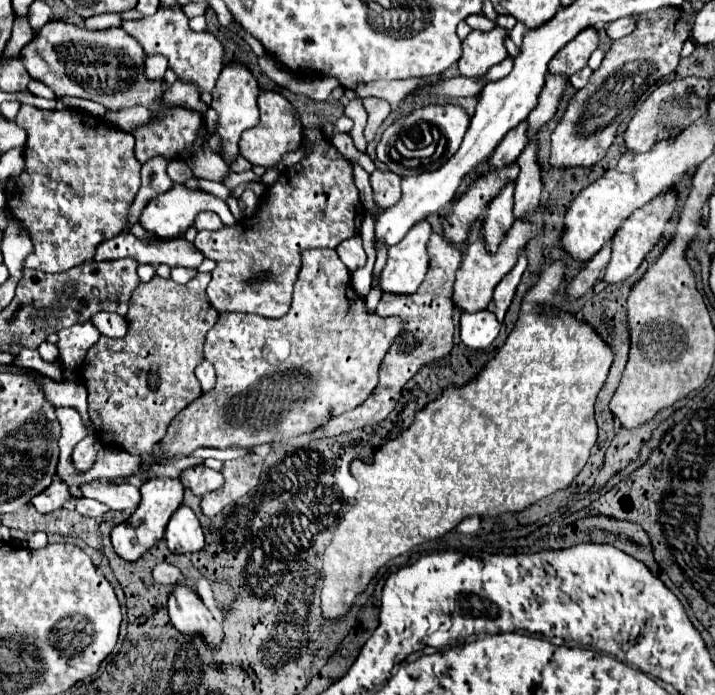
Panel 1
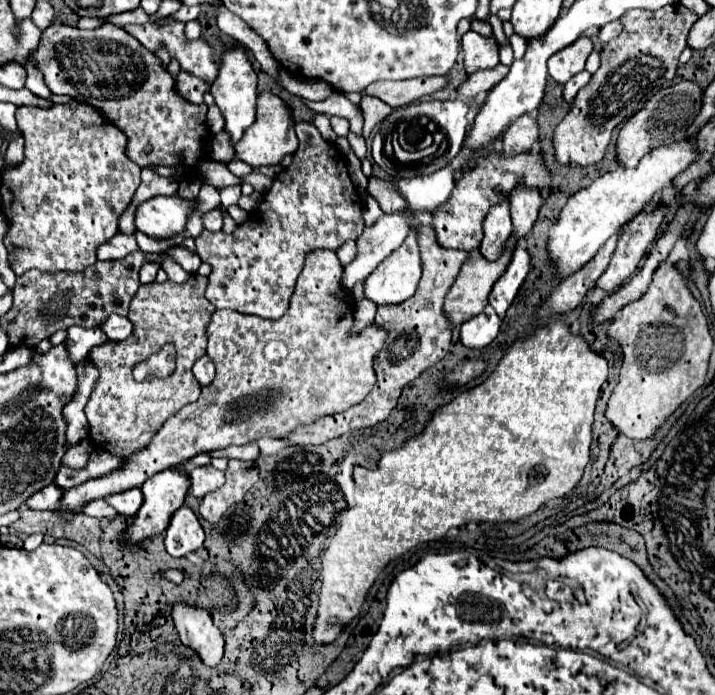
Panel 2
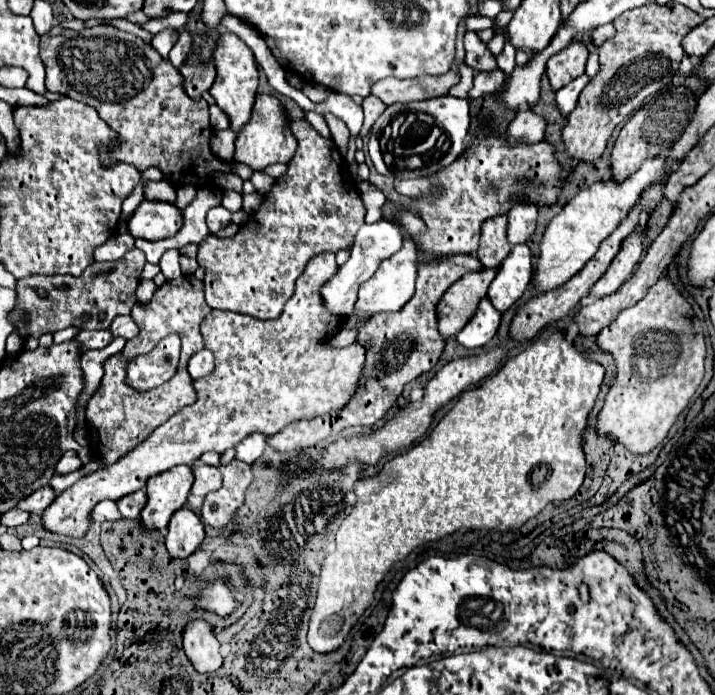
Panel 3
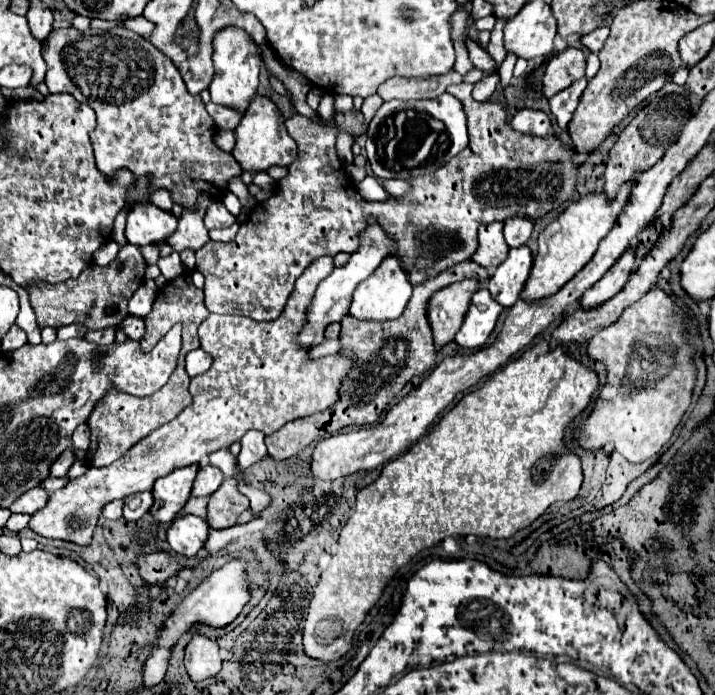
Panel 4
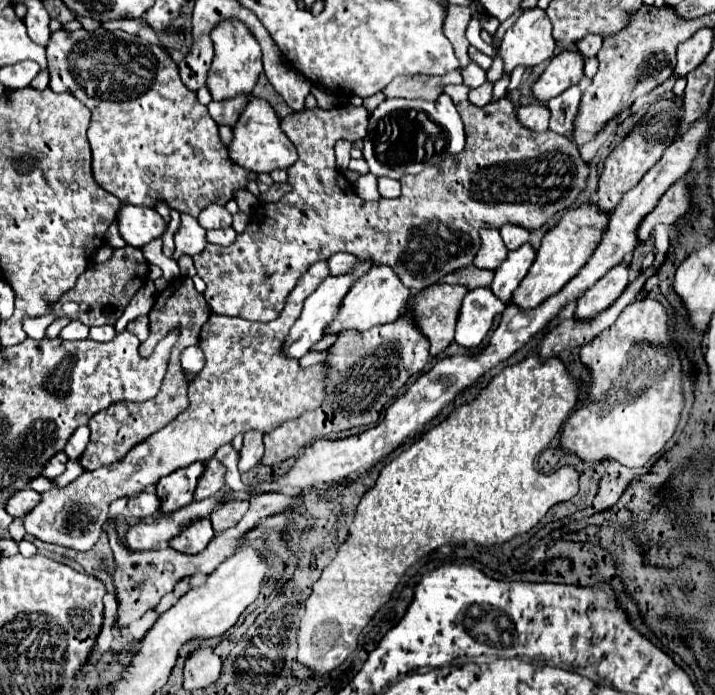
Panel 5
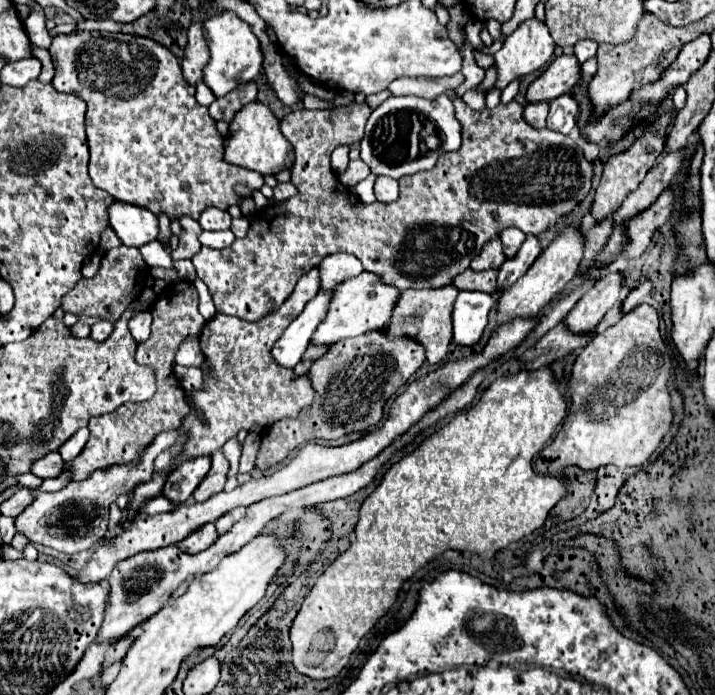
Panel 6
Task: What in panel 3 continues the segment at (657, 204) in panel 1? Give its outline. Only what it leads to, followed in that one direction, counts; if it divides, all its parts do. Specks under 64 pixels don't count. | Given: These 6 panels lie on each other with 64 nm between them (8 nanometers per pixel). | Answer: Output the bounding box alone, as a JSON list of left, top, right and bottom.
[590,228,646,298]

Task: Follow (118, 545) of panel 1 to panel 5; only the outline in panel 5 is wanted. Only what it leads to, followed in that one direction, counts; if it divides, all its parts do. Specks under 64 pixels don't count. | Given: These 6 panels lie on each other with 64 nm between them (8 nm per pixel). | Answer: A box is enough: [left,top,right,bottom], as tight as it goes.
[158,462,204,514]

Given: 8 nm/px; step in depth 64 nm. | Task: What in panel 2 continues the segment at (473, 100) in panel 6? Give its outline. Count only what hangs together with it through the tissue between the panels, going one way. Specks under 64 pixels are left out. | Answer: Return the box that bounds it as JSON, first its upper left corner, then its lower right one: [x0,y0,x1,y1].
[458,64,508,98]

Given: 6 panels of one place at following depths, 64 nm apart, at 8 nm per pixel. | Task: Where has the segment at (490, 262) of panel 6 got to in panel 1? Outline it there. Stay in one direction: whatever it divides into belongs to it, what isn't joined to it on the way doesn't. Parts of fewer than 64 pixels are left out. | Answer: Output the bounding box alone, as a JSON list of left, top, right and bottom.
[484,182,514,252]

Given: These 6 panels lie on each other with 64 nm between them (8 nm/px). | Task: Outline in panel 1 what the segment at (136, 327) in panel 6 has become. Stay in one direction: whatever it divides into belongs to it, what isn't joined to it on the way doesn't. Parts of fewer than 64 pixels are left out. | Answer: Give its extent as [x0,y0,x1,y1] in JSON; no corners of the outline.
[92,312,128,338]

